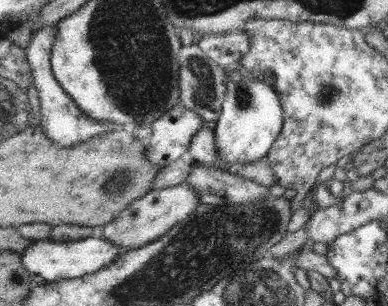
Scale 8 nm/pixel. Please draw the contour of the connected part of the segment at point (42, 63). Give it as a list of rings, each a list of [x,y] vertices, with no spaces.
[[[59,22],[45,24],[31,37],[31,43],[27,46],[27,59],[32,66],[34,75],[34,87],[36,88],[40,100],[41,118],[38,125],[41,126],[52,140],[62,146],[78,146],[83,142],[88,142],[91,138],[96,138],[105,132],[114,131],[119,128],[114,123],[101,123],[99,120],[89,117],[76,101],[60,86],[53,74],[51,63],[52,47],[55,41],[56,27]]]

